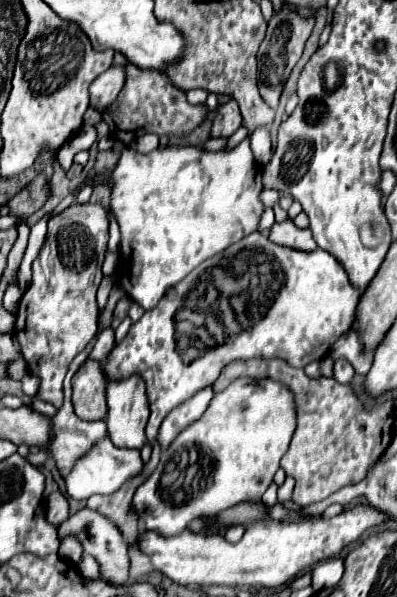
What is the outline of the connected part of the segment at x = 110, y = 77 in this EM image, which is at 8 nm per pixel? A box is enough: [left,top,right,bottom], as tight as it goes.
[91,66,125,112]

